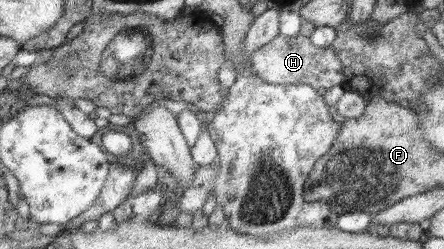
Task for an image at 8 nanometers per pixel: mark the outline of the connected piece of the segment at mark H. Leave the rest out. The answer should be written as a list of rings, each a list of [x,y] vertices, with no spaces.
[[[280,34],[262,49],[252,52],[250,71],[254,77],[272,85],[308,84],[314,89],[328,90],[344,82],[344,65],[338,59],[334,48],[318,49],[310,38],[302,36],[284,37]]]

